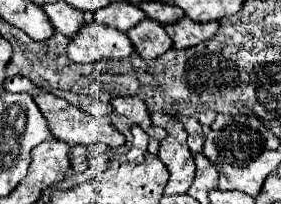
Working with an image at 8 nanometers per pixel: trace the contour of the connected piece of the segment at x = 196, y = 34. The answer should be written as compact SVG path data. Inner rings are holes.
M183 17L177 23L165 25L167 35L173 39L173 47L175 49L185 49L185 47L193 47L201 41L211 39L219 29L217 21L209 21L209 23L197 23L189 17Z

